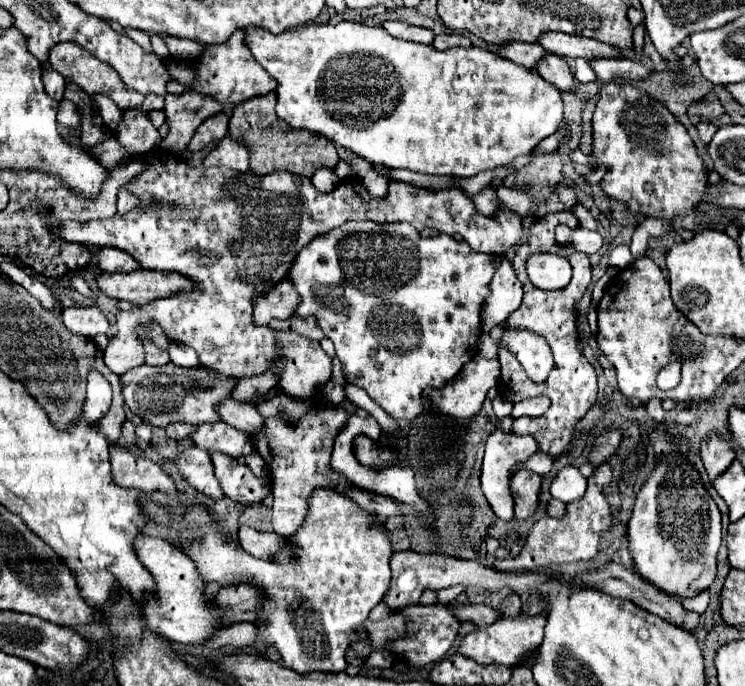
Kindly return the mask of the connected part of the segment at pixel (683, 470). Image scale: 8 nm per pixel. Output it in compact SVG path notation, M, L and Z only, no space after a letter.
M670 452L660 458L650 478L644 482L636 496L632 518L628 522L628 542L634 558L636 572L652 582L656 588L668 594L680 594L682 598L694 596L706 590L716 578L716 554L722 542L722 516L704 488L704 482L694 464L680 452Z

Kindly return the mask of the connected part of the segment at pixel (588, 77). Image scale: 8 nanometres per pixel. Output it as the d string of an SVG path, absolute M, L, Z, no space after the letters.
M578 58L576 60L576 72L574 72L574 76L576 76L576 80L580 84L588 84L588 82L594 82L596 80L594 78L594 70L590 68L588 60L584 60L584 58Z

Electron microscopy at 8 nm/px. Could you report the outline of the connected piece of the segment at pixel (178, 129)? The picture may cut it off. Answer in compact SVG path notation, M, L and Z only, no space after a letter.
M192 90L176 96L166 94L164 114L168 122L168 136L162 140L162 148L174 156L180 156L190 138L194 136L196 128L210 116L220 112L220 104L216 100L210 100L210 96L198 96Z

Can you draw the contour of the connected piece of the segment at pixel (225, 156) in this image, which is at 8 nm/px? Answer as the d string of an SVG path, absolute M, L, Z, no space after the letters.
M230 136L222 138L218 146L204 158L206 166L226 166L232 170L248 172L248 152L242 144L234 142Z

